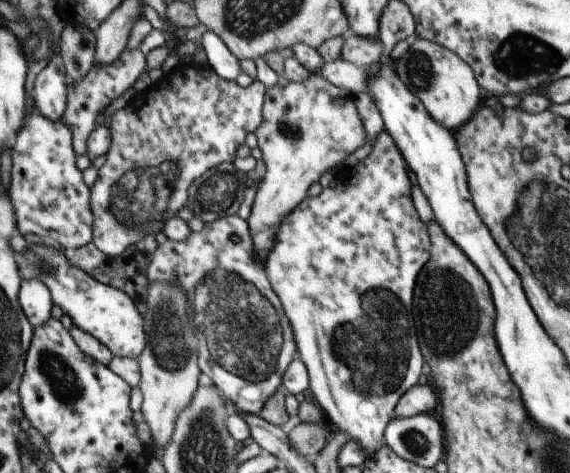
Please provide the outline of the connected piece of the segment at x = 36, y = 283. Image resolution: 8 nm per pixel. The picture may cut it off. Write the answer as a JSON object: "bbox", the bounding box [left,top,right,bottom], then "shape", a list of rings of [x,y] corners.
{"bbox":[19,279,54,327],"shape":[[[23,279],[20,283],[19,302],[33,327],[43,325],[51,318],[54,304],[52,294],[41,280]]]}

